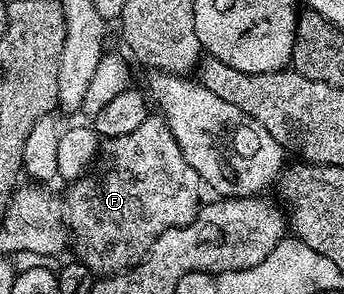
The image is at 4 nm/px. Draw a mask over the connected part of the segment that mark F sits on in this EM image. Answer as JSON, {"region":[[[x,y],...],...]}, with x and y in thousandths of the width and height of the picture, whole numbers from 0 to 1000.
{"region":[[[436,388],[416,415],[416,429],[404,429],[381,456],[358,456],[346,469],[323,469],[305,476],[291,493],[288,514],[276,531],[276,554],[265,578],[250,582],[247,595],[230,612],[215,612],[198,629],[201,639],[183,663],[183,731],[206,793],[206,830],[224,840],[221,881],[235,888],[285,942],[302,946],[328,939],[337,925],[366,925],[372,912],[384,912],[392,898],[407,898],[422,871],[439,850],[439,837],[462,810],[462,796],[474,796],[500,776],[517,776],[535,762],[555,759],[573,735],[590,690],[590,616],[584,595],[561,571],[561,548],[535,531],[532,510],[520,503],[520,483],[509,476],[509,456],[497,456],[497,442],[485,429],[485,415],[465,391]]]}

